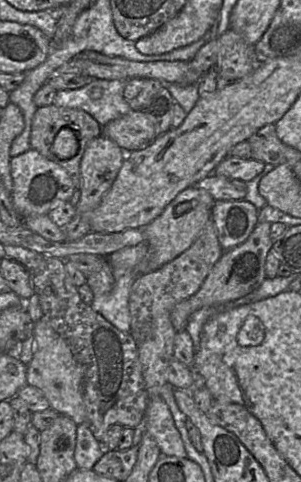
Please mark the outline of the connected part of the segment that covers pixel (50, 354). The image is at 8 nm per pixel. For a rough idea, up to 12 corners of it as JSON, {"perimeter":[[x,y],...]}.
{"perimeter":[[35,322],[27,384],[50,408],[85,422],[82,368],[68,344]]}

